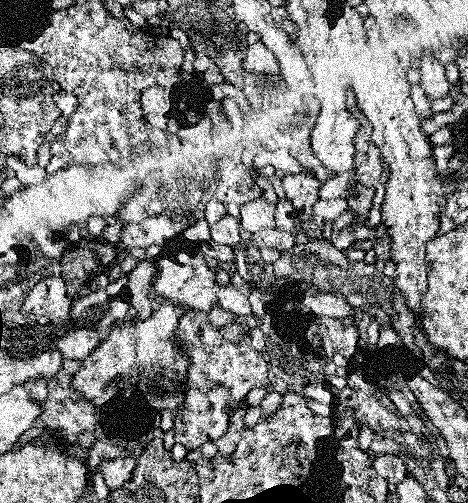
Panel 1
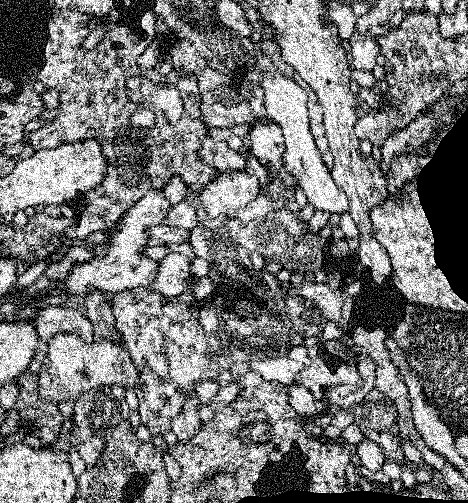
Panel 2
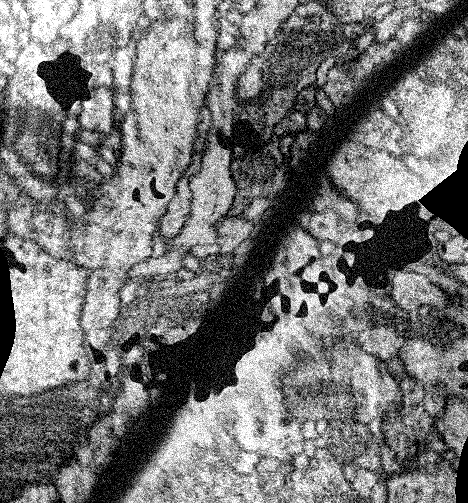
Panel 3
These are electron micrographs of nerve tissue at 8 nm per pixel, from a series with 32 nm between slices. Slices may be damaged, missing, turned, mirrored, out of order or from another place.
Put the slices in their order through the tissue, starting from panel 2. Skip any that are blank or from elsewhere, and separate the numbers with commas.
2, 3, 1

